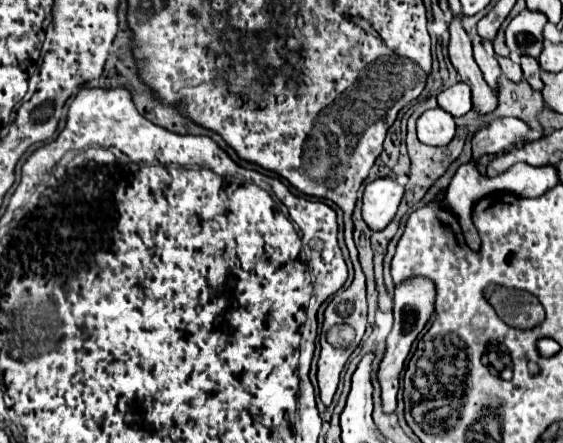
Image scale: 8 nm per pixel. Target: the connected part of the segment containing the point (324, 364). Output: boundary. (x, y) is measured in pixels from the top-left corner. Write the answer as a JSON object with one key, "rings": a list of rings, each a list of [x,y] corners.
{"rings":[[[326,342],[322,344],[322,352],[320,352],[320,360],[318,360],[318,386],[320,386],[320,398],[326,406],[330,406],[336,388],[338,388],[338,380],[340,380],[340,372],[348,360],[348,356],[354,350],[336,350],[332,346],[328,346]]]}

